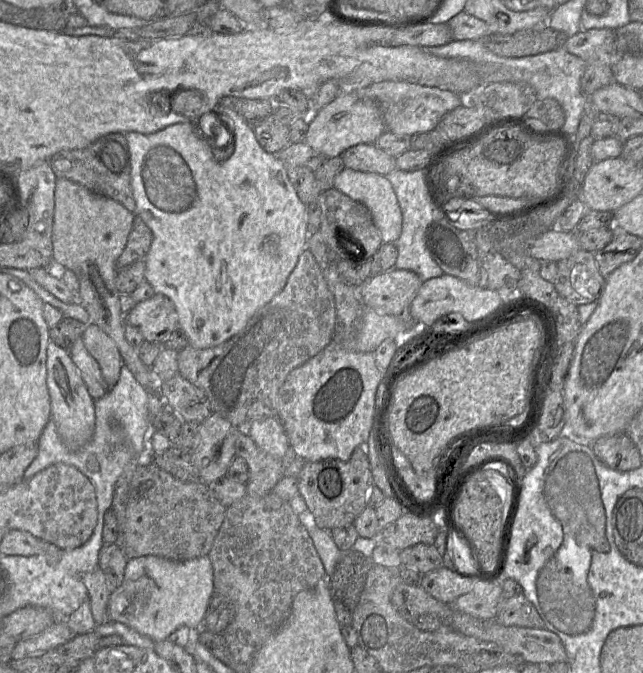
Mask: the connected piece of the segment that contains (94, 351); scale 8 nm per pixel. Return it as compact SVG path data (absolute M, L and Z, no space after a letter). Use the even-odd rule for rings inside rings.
M94 323L86 325L82 338L88 352L100 365L109 390L112 389L119 380L124 363L115 342Z

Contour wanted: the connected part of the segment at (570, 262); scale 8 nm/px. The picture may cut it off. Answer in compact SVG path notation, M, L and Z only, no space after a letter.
M579 249L557 262L553 284L560 297L578 307L598 301L605 279L599 272L594 252Z

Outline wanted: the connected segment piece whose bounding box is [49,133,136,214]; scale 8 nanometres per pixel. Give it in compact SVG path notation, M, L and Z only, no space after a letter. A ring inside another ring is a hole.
M123 134L105 135L82 149L61 151L49 160L56 178L65 178L91 192L113 199L134 214L136 203L131 187L131 162L128 143Z

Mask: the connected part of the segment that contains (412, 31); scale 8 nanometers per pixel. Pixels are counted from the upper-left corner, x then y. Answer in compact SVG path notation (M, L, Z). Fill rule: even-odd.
M427 23L401 30L391 31L391 46L410 45L435 47L452 41L452 33L447 23Z

